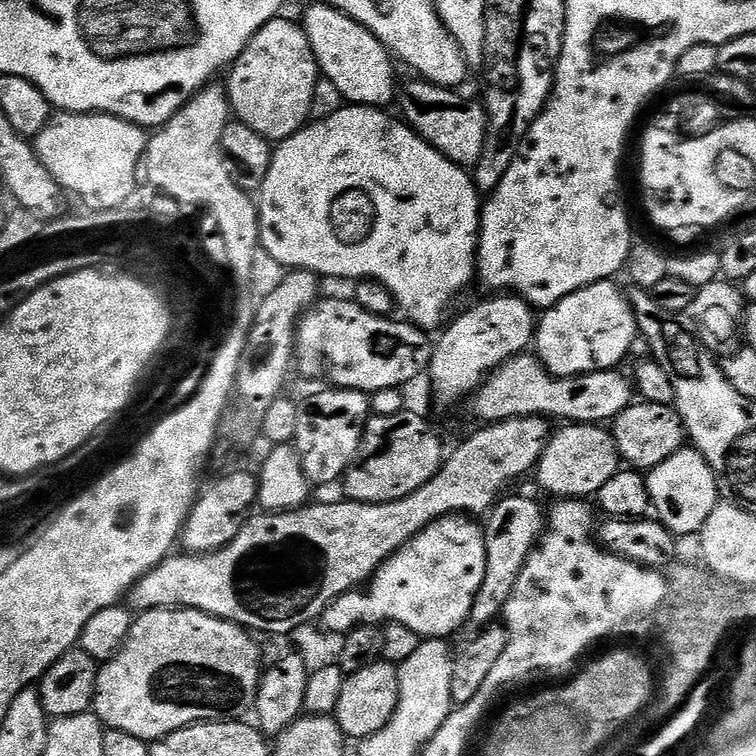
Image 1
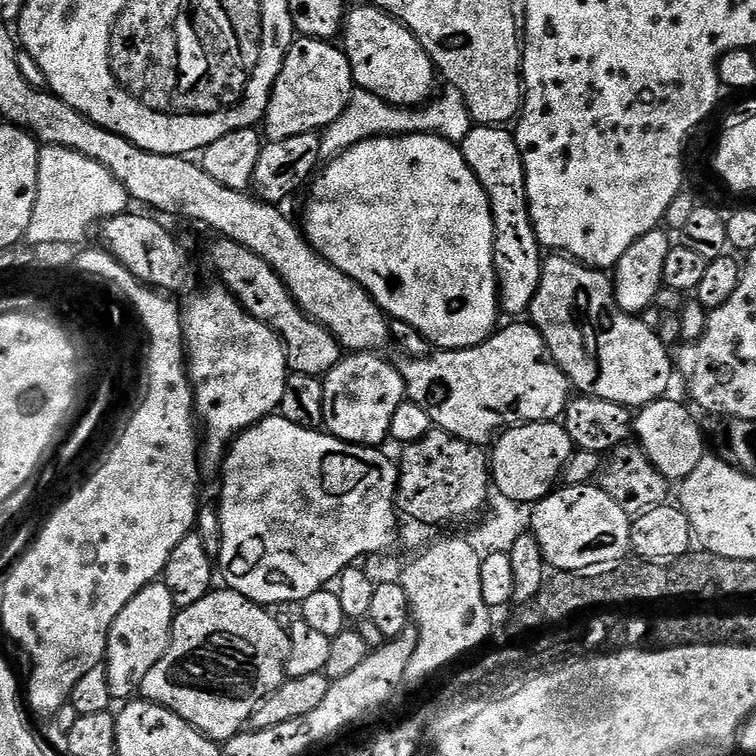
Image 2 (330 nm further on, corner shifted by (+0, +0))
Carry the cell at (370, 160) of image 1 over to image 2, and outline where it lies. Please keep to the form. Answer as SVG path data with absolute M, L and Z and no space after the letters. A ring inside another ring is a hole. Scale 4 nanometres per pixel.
M426 133L370 137L369 140L360 141L329 159L311 181L311 188L308 209L304 212L304 224L302 223L302 232L307 237L308 245L326 262L330 262L330 266L336 266L338 270L342 270L342 274L361 284L371 294L375 304L392 320L408 323L414 330L427 337L430 345L440 350L473 348L497 331L498 289L494 270L494 222L490 202L486 198L486 190L482 190L478 178L470 170L466 158L460 153L455 143L443 140L438 135Z

